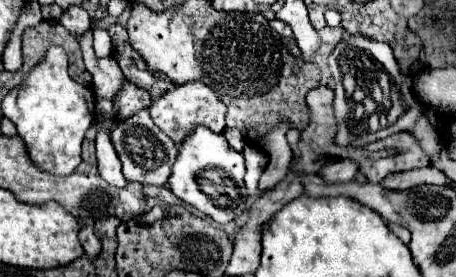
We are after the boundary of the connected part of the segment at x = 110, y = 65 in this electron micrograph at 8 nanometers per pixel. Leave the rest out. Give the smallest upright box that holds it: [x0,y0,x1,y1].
[79,30,125,100]

